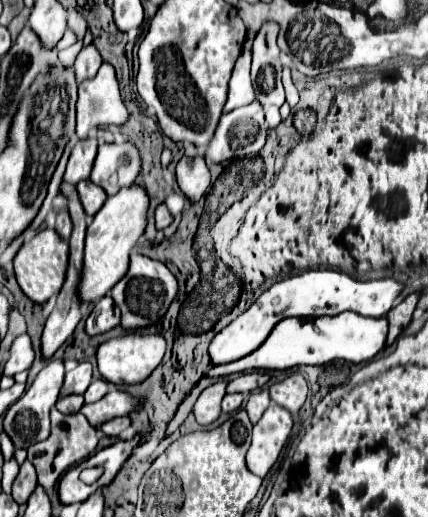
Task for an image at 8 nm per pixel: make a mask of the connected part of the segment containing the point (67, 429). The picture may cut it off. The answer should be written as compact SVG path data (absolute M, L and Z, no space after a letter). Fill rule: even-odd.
M52 409L50 419L52 419L52 425L50 425L48 439L38 441L28 447L28 461L36 467L38 483L44 485L44 489L48 489L48 493L54 491L58 479L64 475L66 469L70 469L72 465L78 465L80 461L90 457L98 445L96 429L88 423L88 419L82 413L64 415L58 409Z

